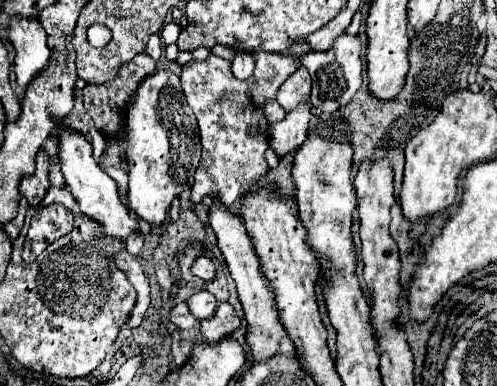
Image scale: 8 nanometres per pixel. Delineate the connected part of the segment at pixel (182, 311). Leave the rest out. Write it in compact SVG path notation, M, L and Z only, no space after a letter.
M176 304L172 310L170 310L170 316L168 316L168 322L172 322L176 328L180 330L190 330L196 326L196 320L192 320L192 314L188 312L186 304Z

